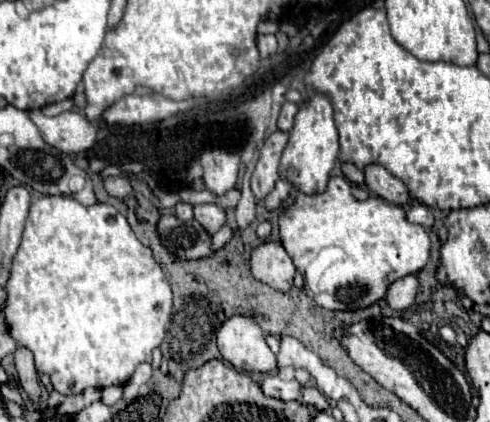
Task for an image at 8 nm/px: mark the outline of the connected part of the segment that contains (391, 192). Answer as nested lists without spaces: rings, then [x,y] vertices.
[[[367,164],[363,168],[363,174],[365,174],[365,186],[377,196],[393,204],[407,204],[411,200],[405,184],[395,176],[391,176],[381,164]]]

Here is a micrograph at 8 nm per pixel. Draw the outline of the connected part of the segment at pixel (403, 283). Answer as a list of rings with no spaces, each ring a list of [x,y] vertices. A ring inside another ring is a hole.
[[[405,276],[395,280],[387,290],[387,304],[393,310],[407,310],[419,292],[419,280],[415,276]]]

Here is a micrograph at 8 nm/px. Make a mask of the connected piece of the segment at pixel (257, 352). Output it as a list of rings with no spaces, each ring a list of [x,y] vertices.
[[[235,314],[217,332],[217,346],[225,360],[237,370],[271,372],[277,368],[275,354],[265,342],[265,334],[249,316]]]

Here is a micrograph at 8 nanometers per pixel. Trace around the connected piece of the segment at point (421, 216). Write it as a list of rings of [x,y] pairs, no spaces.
[[[415,202],[415,204],[409,208],[407,218],[409,218],[411,222],[417,222],[417,224],[425,226],[425,228],[431,228],[431,226],[433,226],[433,222],[435,222],[435,218],[433,218],[431,210],[429,210],[427,206],[419,204],[419,202]]]

